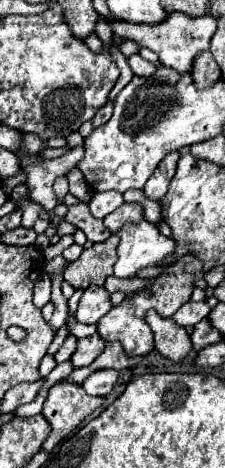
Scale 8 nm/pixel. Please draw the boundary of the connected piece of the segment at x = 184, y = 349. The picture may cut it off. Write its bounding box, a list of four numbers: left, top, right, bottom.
[144,309,192,361]

